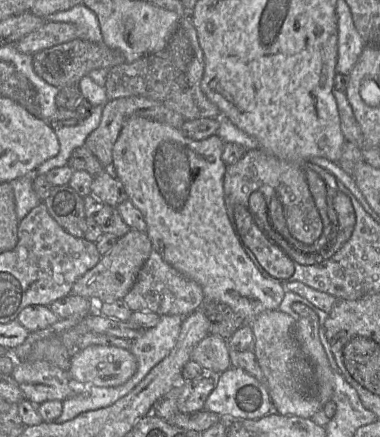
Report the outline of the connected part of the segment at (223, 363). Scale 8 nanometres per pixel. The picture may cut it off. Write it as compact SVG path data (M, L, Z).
M213 334L199 341L190 358L199 363L207 374L220 374L231 367L227 341Z

